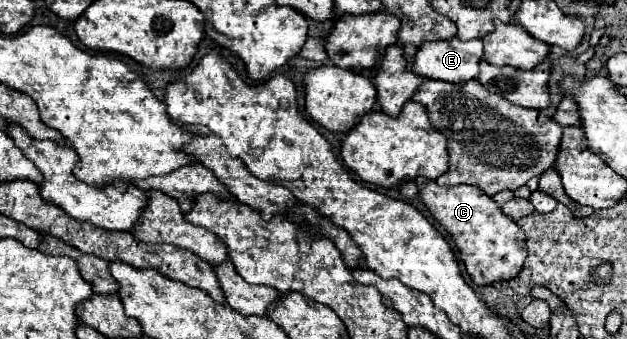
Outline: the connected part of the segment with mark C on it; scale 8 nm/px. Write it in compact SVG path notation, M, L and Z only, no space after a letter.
M417 178L415 184L417 184L419 196L421 196L423 204L427 206L427 210L431 212L431 216L455 240L455 244L461 252L465 270L477 286L511 280L521 272L523 262L527 258L525 232L511 218L507 218L501 212L501 208L495 204L493 198L489 198L481 190L477 190L473 186L465 186L465 184L445 188L429 178Z

